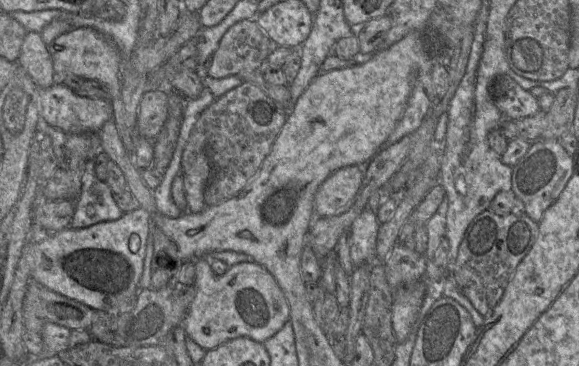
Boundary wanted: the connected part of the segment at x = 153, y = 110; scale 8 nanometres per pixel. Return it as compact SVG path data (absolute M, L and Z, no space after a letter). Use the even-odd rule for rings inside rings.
M159 89L146 91L138 107L137 133L153 140L168 116L168 95Z

